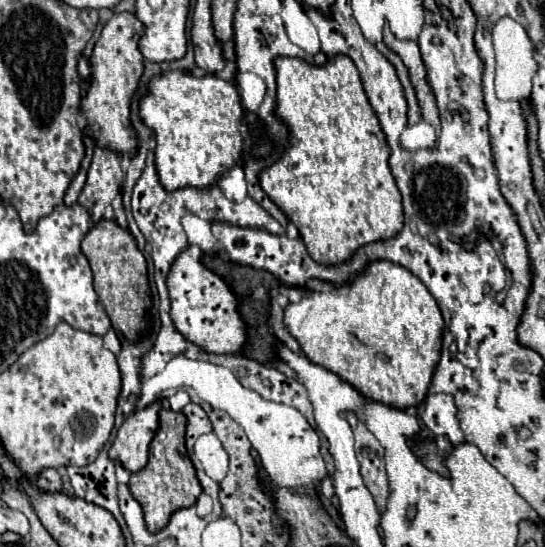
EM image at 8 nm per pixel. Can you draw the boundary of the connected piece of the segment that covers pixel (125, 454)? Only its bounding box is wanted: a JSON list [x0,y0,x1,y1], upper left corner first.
[110,401,160,471]

